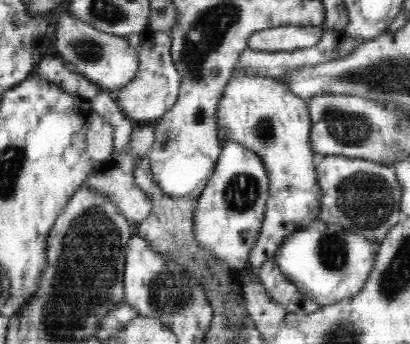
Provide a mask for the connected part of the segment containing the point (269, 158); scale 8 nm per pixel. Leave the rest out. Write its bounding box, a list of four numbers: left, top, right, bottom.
[219,72,321,269]

